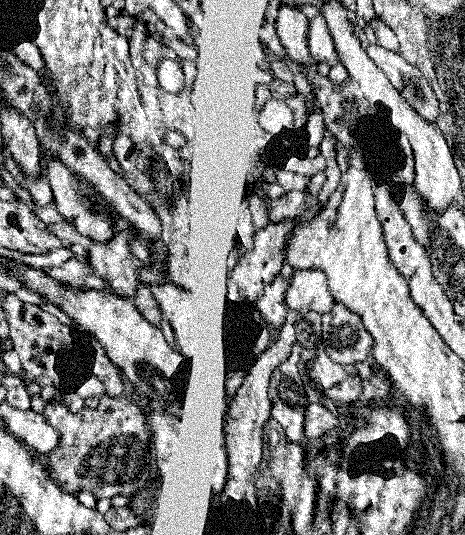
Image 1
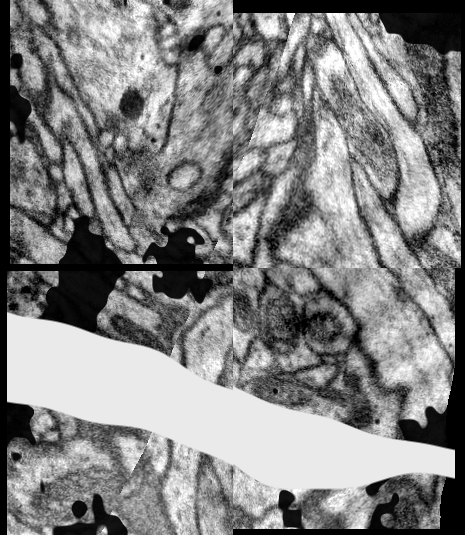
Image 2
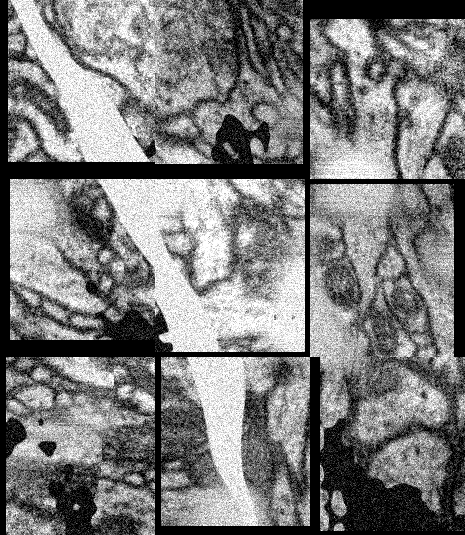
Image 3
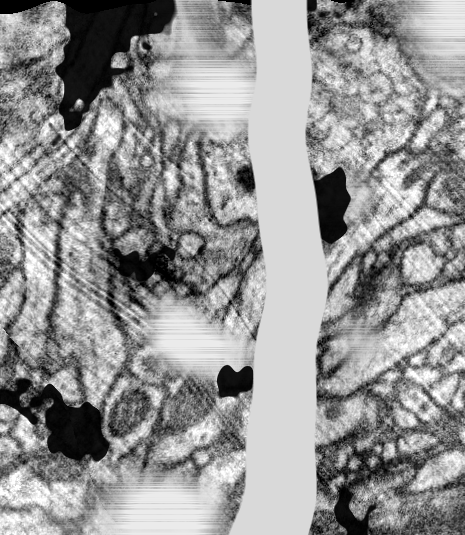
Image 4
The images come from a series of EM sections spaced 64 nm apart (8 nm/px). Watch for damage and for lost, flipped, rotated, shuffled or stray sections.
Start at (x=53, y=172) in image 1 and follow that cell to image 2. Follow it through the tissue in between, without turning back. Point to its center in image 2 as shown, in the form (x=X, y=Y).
(x=74, y=179)

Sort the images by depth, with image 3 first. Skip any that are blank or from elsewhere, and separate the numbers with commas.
3, 4, 2, 1

